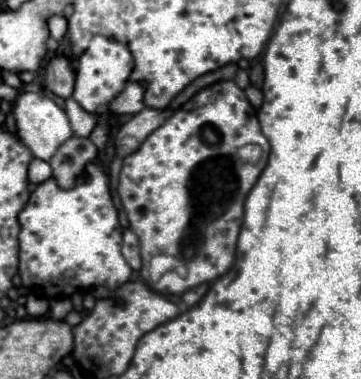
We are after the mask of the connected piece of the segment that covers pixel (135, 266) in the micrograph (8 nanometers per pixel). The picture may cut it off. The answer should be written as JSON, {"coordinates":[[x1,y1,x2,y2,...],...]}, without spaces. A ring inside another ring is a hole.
{"coordinates":[[124,230,124,242,122,242,122,256,130,264,132,270,140,270,142,260,140,260,140,246,136,240,136,234,132,230]]}

